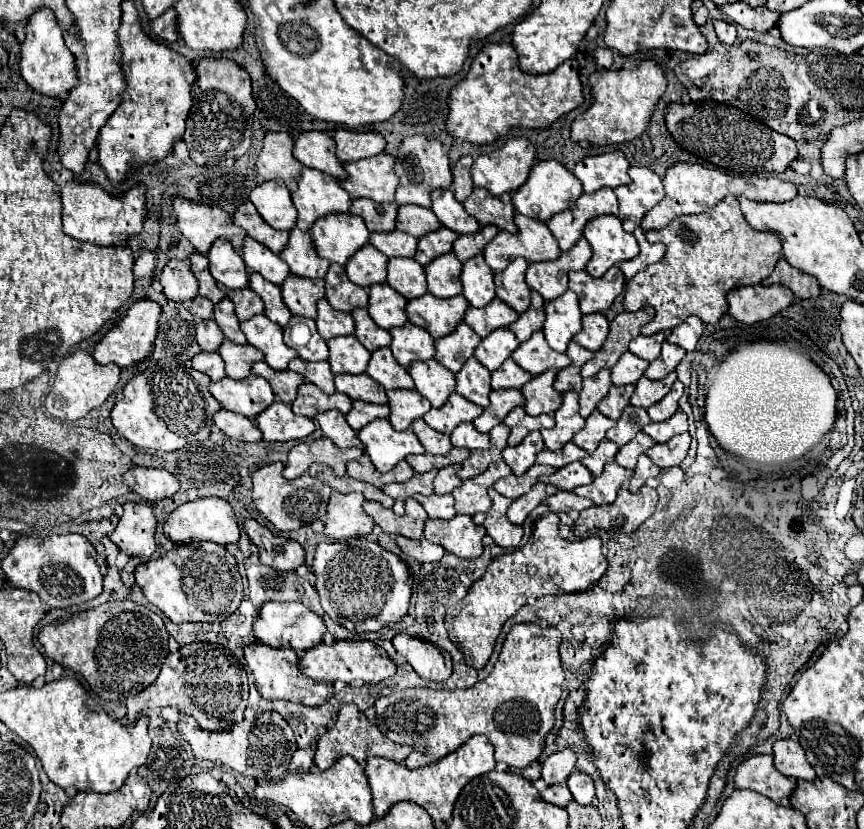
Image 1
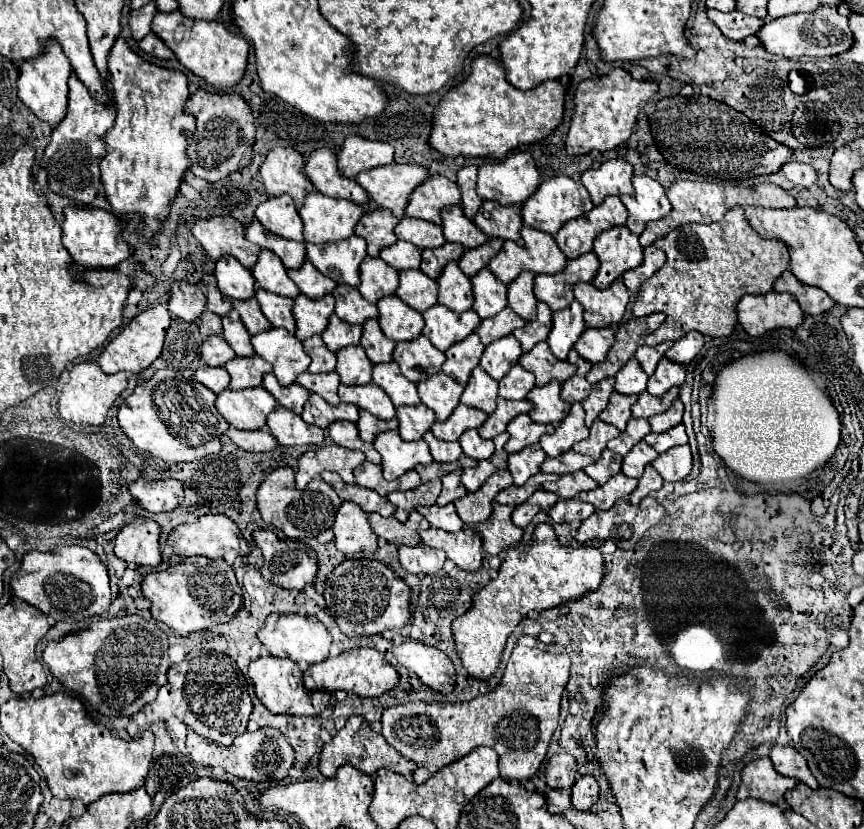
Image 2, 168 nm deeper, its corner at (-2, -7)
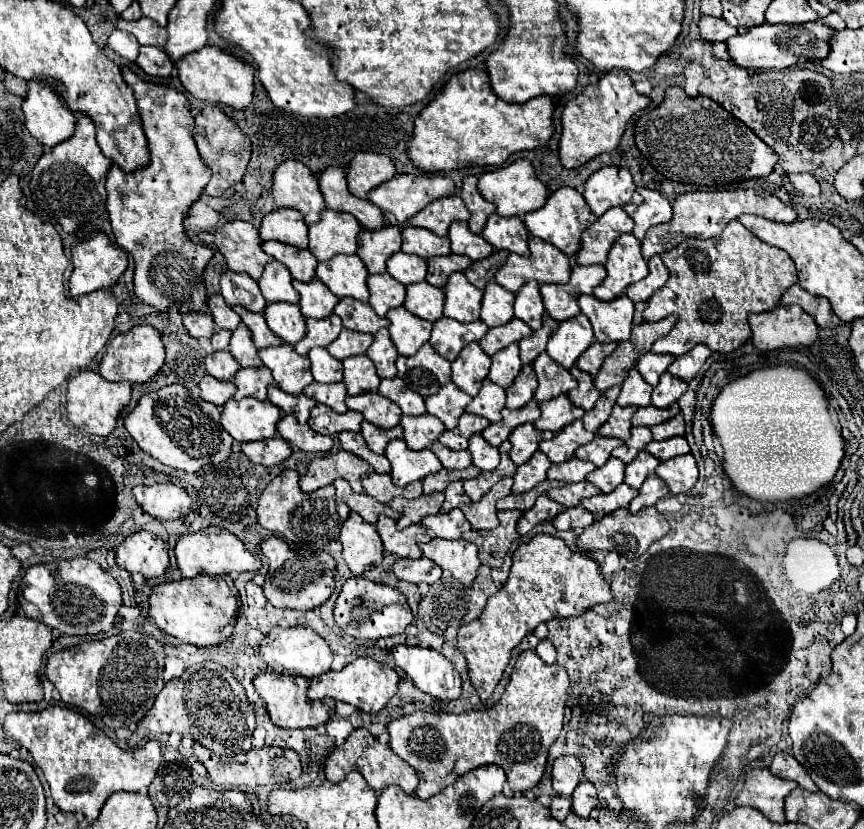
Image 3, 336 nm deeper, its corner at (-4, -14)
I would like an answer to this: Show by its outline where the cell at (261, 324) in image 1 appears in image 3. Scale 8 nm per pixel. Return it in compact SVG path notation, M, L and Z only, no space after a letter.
M281 343L279 347L259 349L259 357L265 367L271 369L277 385L285 393L301 393L305 385L313 381L311 361L295 351L293 345Z

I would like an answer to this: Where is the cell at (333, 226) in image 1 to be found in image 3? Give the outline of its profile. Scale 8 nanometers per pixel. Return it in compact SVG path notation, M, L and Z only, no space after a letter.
M335 255L335 259L317 265L317 277L339 299L353 297L359 301L367 301L369 299L369 291L365 283L367 275L369 271L367 267L363 267L359 255Z

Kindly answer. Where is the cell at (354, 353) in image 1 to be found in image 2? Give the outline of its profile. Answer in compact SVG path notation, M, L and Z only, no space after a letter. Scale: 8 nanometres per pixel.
M345 346L337 352L337 374L343 384L369 384L373 364L363 346Z

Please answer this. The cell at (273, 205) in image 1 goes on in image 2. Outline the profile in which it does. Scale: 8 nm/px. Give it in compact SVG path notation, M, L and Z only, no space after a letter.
M283 194L279 198L269 198L267 202L259 204L255 210L255 218L271 234L297 242L303 240L303 222L291 196Z

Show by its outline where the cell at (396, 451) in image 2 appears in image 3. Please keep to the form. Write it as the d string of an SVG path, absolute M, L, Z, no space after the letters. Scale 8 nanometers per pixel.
M395 439L387 445L385 457L391 463L391 477L397 487L405 487L411 481L425 479L429 473L435 473L441 469L439 459L429 451L413 451L405 445L403 439Z

